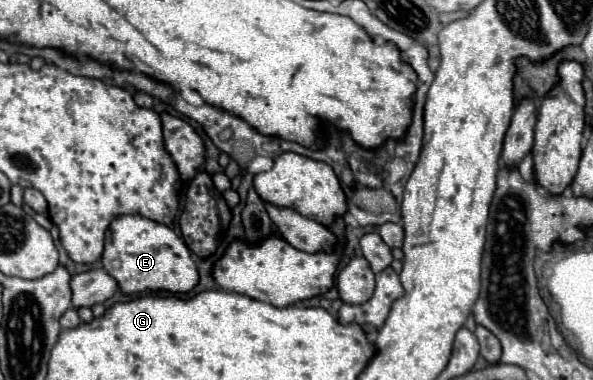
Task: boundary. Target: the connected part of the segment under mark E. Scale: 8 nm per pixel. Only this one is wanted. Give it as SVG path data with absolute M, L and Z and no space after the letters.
M118 216L108 230L102 266L118 282L122 294L172 292L186 294L198 284L198 268L192 252L180 236L164 224L142 216Z

